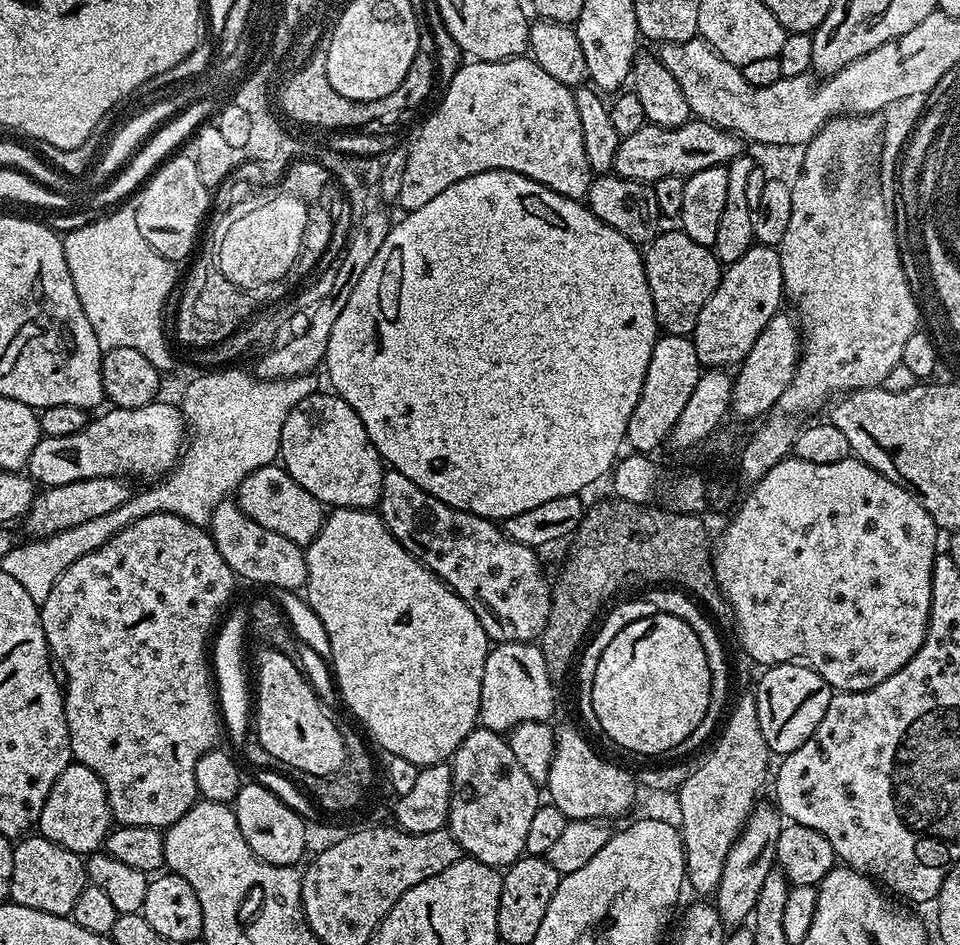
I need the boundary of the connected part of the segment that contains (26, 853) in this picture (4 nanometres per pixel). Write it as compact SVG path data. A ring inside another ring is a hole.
M28 834L13 847L10 874L11 903L55 916L71 917L74 902L86 883L86 864L81 853L66 850L39 834Z

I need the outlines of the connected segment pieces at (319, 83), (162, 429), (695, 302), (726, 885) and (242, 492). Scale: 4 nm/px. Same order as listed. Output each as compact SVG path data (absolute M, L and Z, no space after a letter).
M316 50L309 56L303 65L297 67L284 84L284 89L280 92L278 104L282 107L287 106L288 112L292 116L300 117L305 125L311 128L372 128L375 124L388 124L391 120L396 120L399 116L404 116L407 112L412 112L428 95L432 92L432 84L437 83L436 78L436 62L434 56L419 52L414 58L414 62L410 66L410 70L406 70L406 78L402 78L402 82L398 86L398 90L394 90L390 94L386 94L386 98L374 98L373 100L351 100L342 94L338 94L338 90L334 90L334 86L330 86L330 78L326 74L326 58L327 51Z
M153 402L137 408L109 407L109 412L101 411L100 417L89 419L86 427L74 434L66 434L62 438L44 436L34 446L34 454L30 454L26 465L27 475L36 481L37 485L53 488L66 482L82 482L86 478L106 478L118 476L133 478L137 476L142 482L155 482L168 475L176 467L182 449L186 444L186 425L183 415L175 403L160 404Z
M683 230L675 231L661 231L643 249L644 269L659 331L670 336L691 337L698 314L702 314L702 306L710 302L718 286L722 265L712 248L694 242L694 238L687 236Z
M771 803L763 804L753 808L749 814L744 829L734 846L730 846L730 854L726 854L726 862L722 866L722 878L714 893L714 903L720 921L726 926L743 925L751 917L756 911L758 894L762 894L762 882L766 882L766 874L776 868L776 843L782 827L782 817Z
M279 463L254 470L254 474L246 477L235 489L234 500L246 515L258 522L258 526L266 526L266 530L274 530L274 534L282 534L282 538L290 538L290 542L301 546L312 543L326 519L325 505L314 498L314 494L298 486L287 468Z

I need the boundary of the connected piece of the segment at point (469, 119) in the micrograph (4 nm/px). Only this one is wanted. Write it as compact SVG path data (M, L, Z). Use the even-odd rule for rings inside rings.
M522 55L511 60L464 62L443 91L440 105L421 126L416 141L408 148L398 201L405 213L418 210L418 206L426 206L430 198L438 198L446 186L462 182L462 178L494 170L529 176L571 200L583 201L587 197L594 174L590 170L590 162L586 162L586 145L582 143L582 121L578 119L576 97L569 85L546 74L536 60Z

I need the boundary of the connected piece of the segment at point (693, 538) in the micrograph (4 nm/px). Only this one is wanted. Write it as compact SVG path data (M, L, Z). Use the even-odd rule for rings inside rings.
M615 498L600 500L593 508L591 505L585 511L578 530L570 538L572 549L569 550L568 557L560 568L560 577L554 580L548 625L538 637L542 658L546 658L546 670L553 685L560 686L560 683L567 678L568 671L571 668L573 671L574 661L584 644L582 634L585 625L588 625L592 613L599 608L600 602L618 586L653 583L663 588L681 589L689 597L699 601L713 617L729 615L728 601L720 591L720 584L716 580L714 552L710 544L708 548L708 528L700 521L701 517L691 512L676 511L676 518L666 518L664 524L664 518L646 514L648 507L647 504L635 504Z

